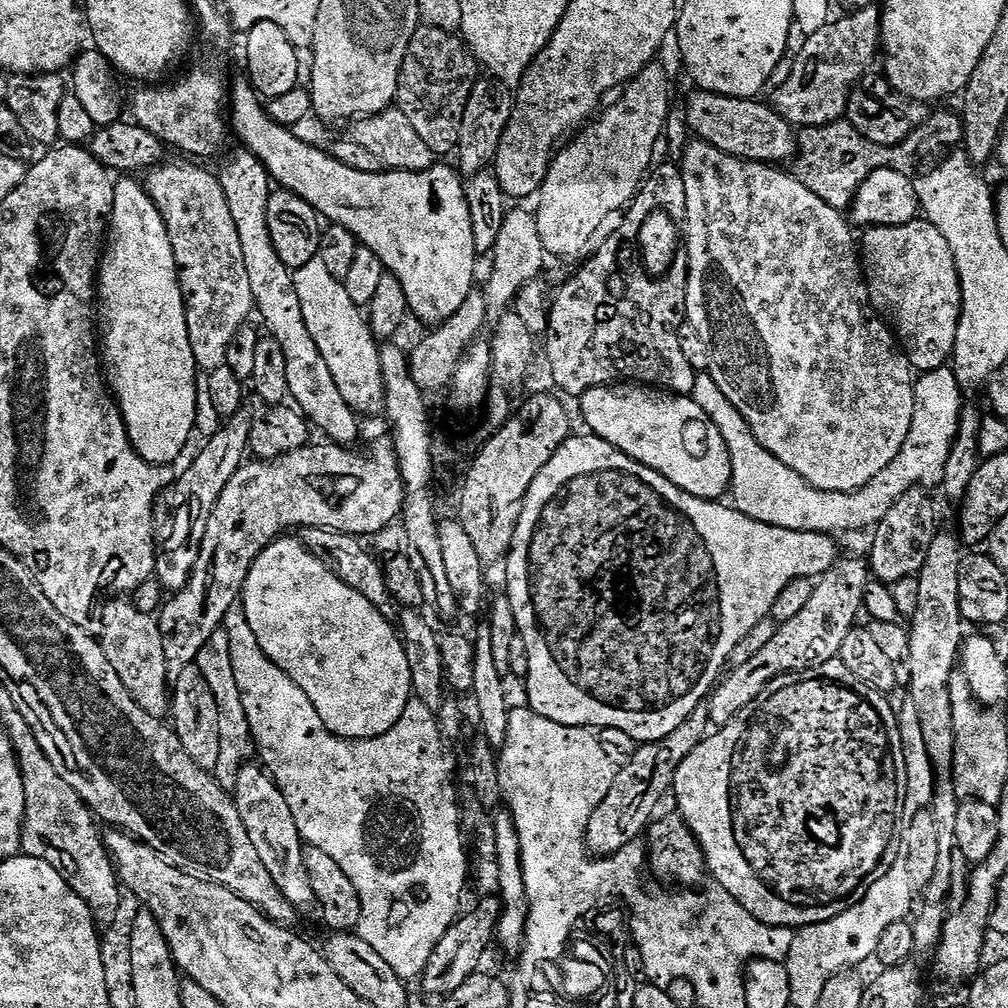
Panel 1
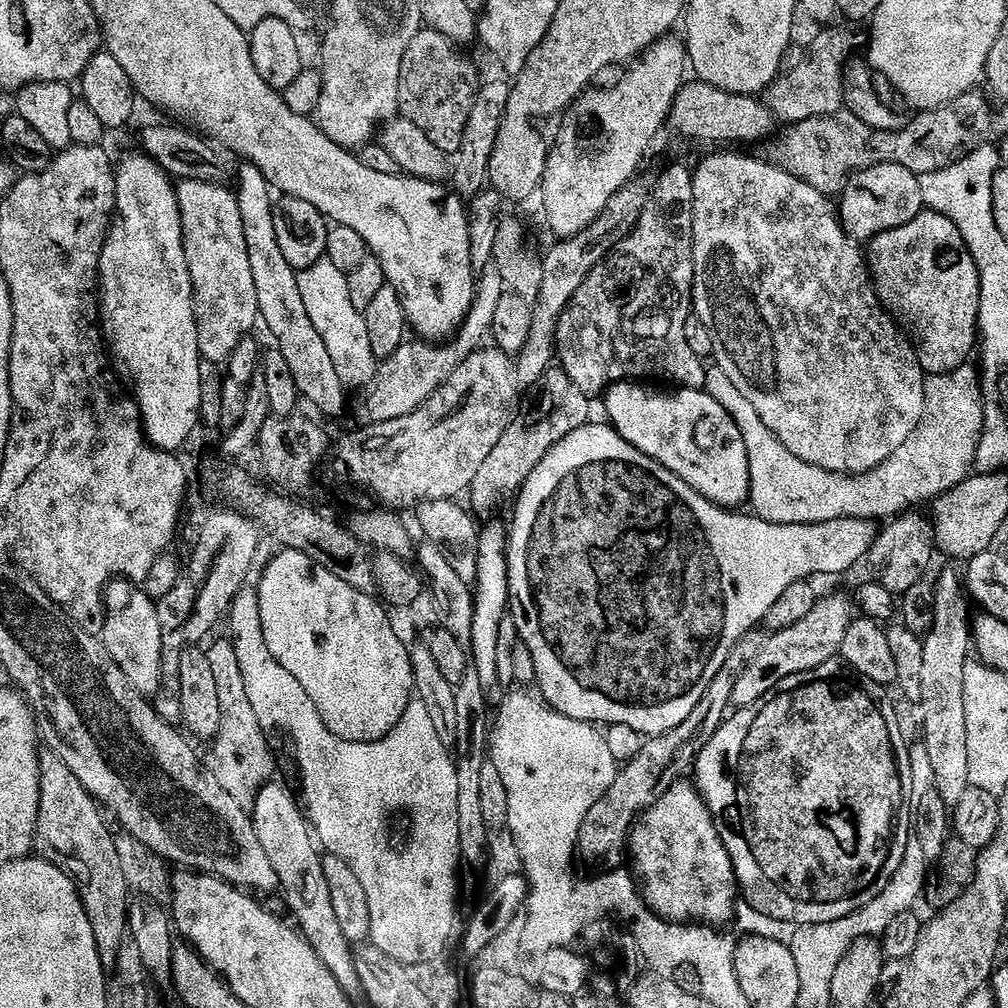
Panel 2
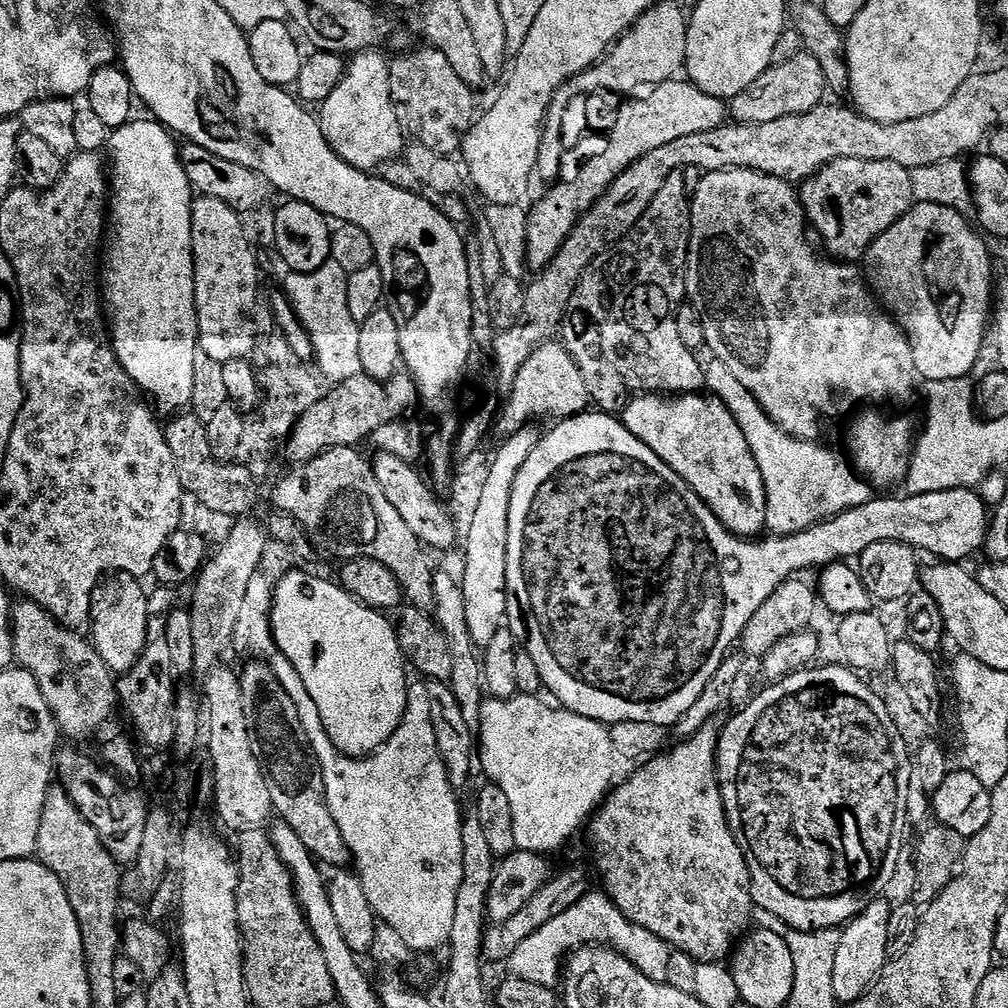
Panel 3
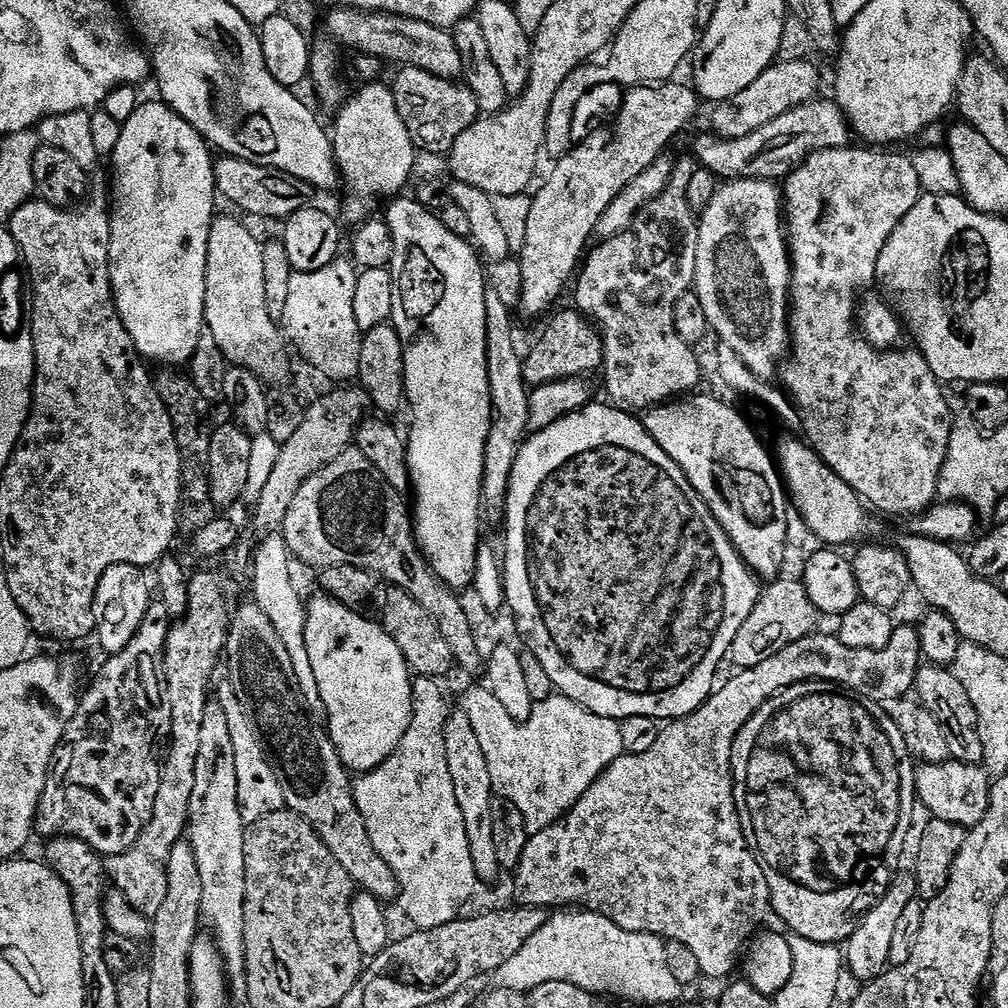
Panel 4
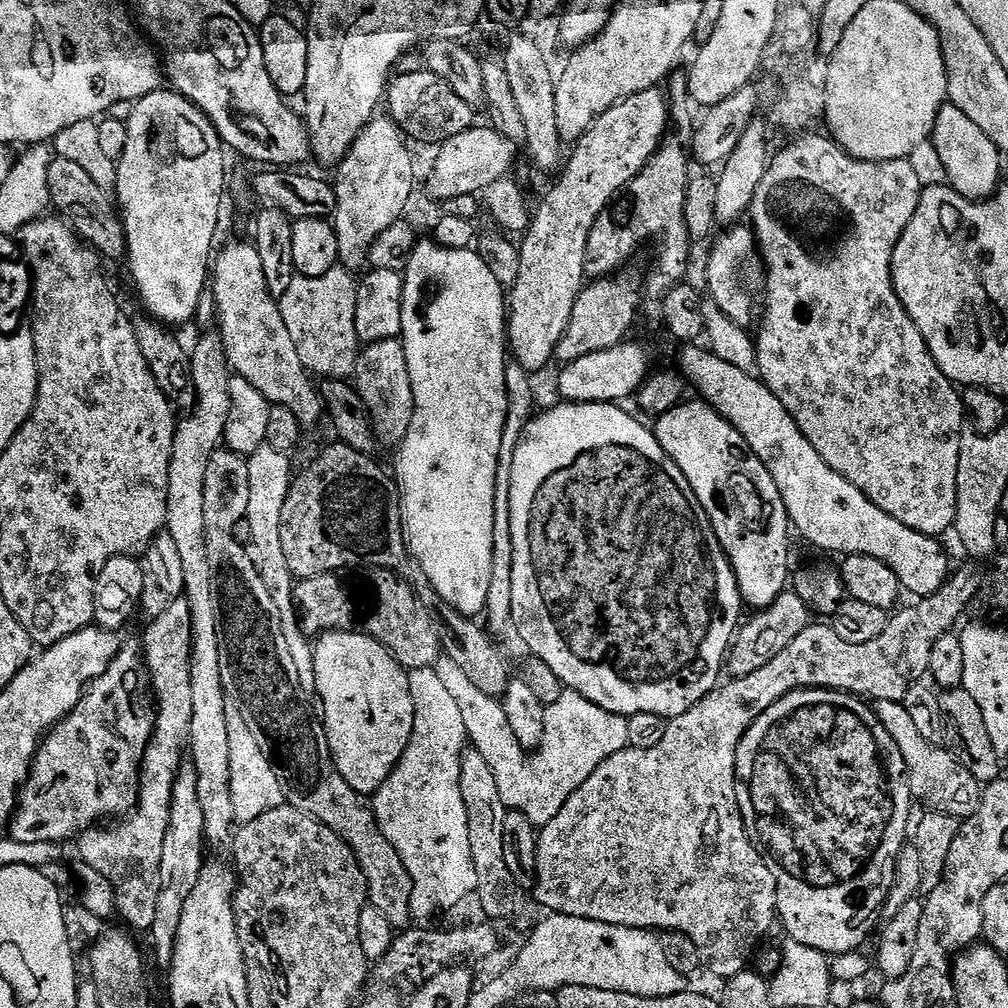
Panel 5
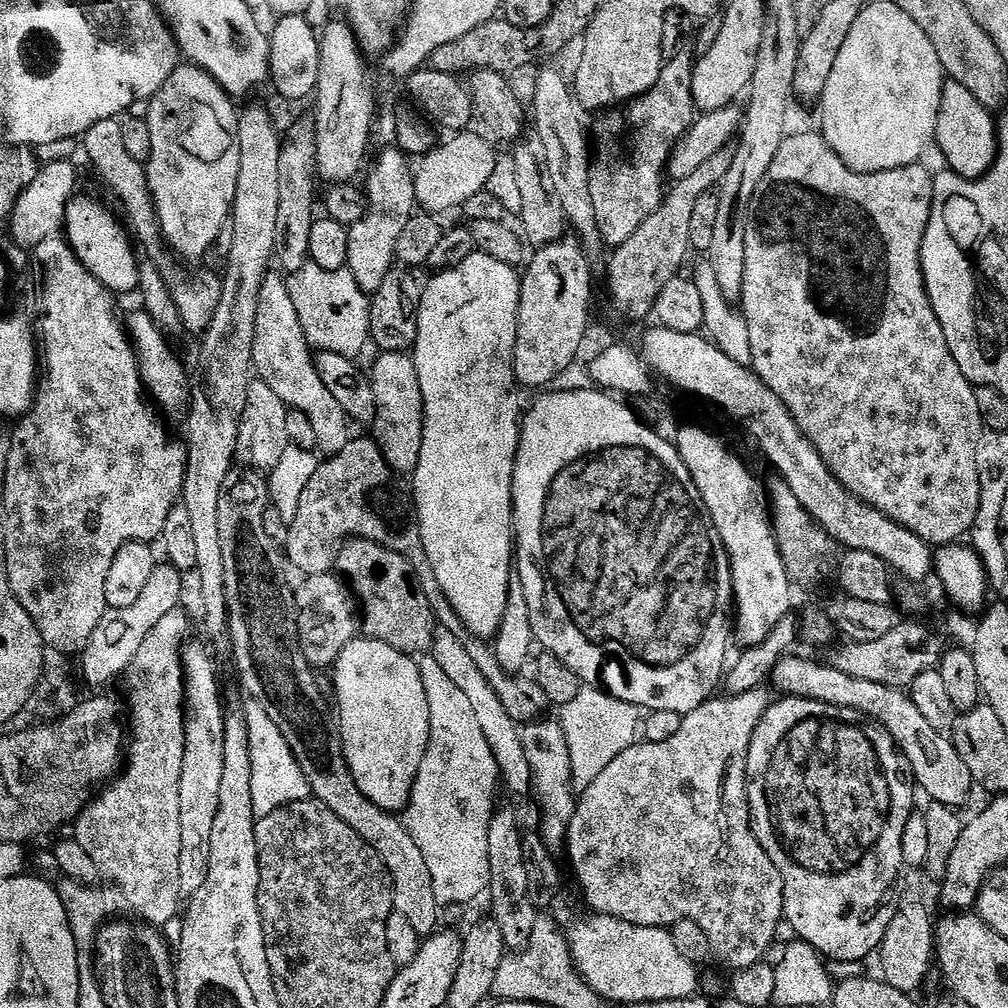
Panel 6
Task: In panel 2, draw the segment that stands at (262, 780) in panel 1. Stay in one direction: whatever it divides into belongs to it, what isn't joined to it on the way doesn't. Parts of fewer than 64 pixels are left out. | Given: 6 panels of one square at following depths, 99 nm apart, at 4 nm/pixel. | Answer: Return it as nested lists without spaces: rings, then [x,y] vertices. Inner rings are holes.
[[[269,782],[261,788],[250,808],[252,825],[270,858],[270,866],[276,875],[279,891],[284,891],[284,900],[292,911],[295,927],[308,945],[318,954],[318,958],[334,974],[338,986],[350,998],[361,995],[360,979],[356,969],[353,945],[338,926],[334,914],[334,902],[330,899],[330,885],[326,883],[324,861],[318,851],[314,833],[302,811],[301,805],[277,782]]]

